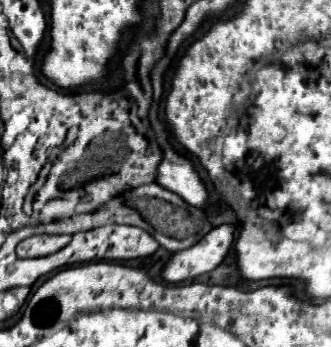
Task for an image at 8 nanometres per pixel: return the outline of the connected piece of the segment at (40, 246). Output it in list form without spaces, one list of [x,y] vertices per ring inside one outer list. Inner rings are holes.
[[[32,235],[18,243],[16,255],[18,257],[44,257],[56,253],[64,245],[68,245],[70,235]]]

